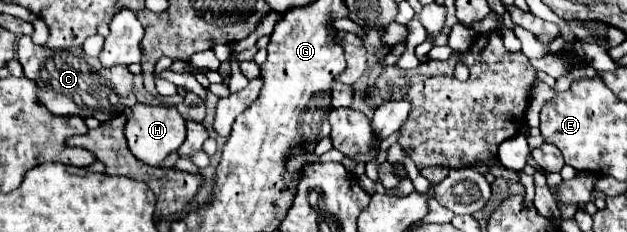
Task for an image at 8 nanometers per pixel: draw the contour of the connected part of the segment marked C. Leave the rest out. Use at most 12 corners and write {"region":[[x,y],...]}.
{"region":[[20,37],[18,61],[54,115],[104,123],[136,103],[128,67]]}

